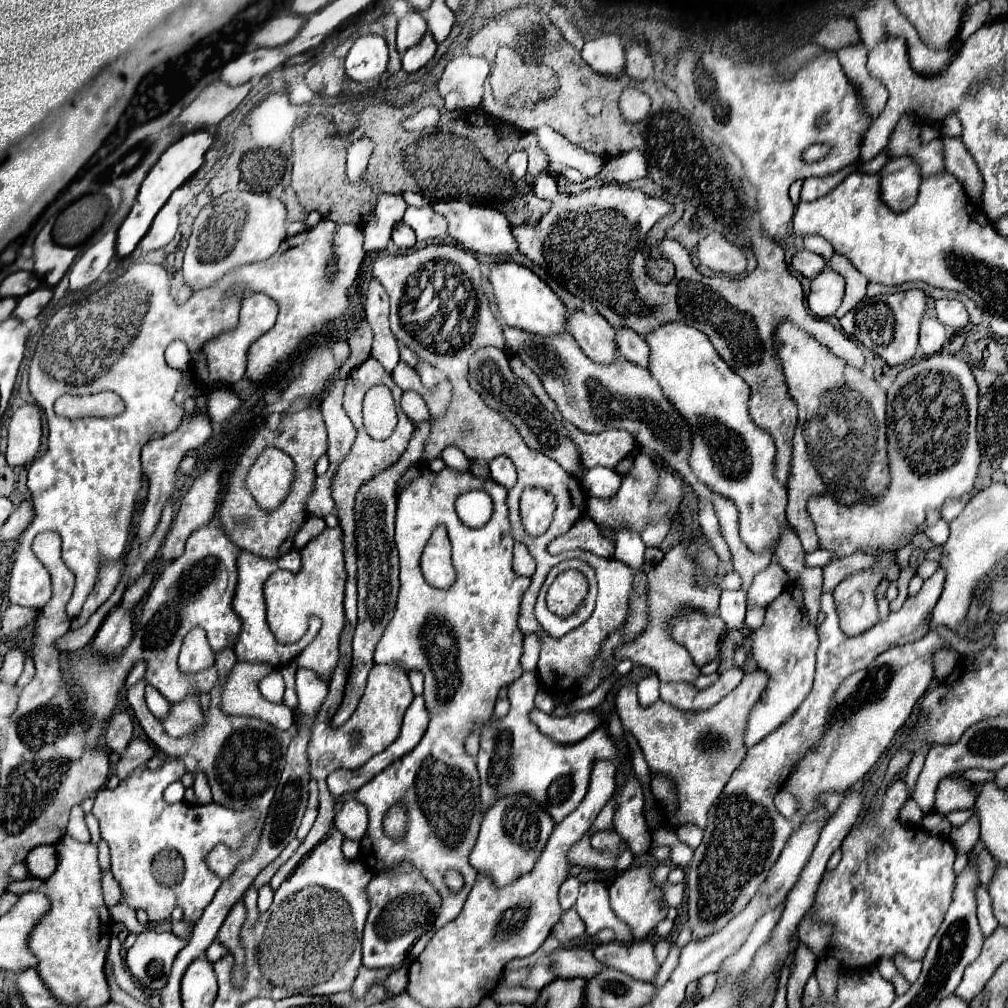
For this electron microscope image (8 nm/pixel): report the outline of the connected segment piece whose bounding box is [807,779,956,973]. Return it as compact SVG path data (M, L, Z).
M903 779L889 783L879 813L869 813L857 827L849 831L841 845L843 859L833 871L825 871L815 895L815 903L807 913L807 917L813 917L815 921L831 927L829 957L837 959L843 967L841 971L845 973L871 967L883 957L895 959L895 955L899 953L907 955L907 959L921 961L925 957L929 941L943 923L947 907L953 899L956 878L953 873L955 849L951 841L941 835L931 835L919 827L907 829L899 823L897 813L903 805L903 791L907 791L907 783Z

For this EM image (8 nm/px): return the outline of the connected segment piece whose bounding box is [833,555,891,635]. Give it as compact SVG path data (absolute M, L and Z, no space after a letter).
M883 555L879 557L879 561L881 565L875 571L855 573L843 579L833 591L841 629L847 635L859 635L879 621L875 589L881 581L881 567L887 567L891 559L889 555Z

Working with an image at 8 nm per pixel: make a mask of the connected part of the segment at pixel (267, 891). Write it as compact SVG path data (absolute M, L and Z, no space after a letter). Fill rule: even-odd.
M269 885L263 886L258 891L258 910L260 913L264 913L269 909L273 901L274 891Z

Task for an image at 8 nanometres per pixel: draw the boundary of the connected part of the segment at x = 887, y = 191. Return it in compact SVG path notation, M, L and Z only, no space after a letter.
M911 157L889 159L881 169L881 201L891 211L905 211L917 199L919 167Z

